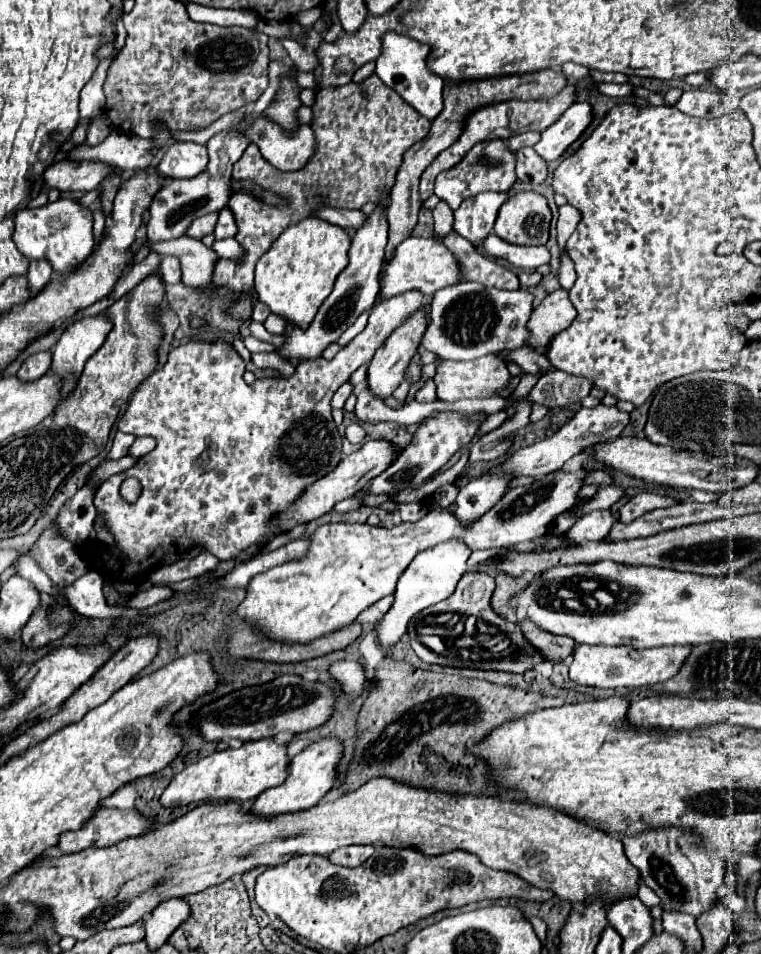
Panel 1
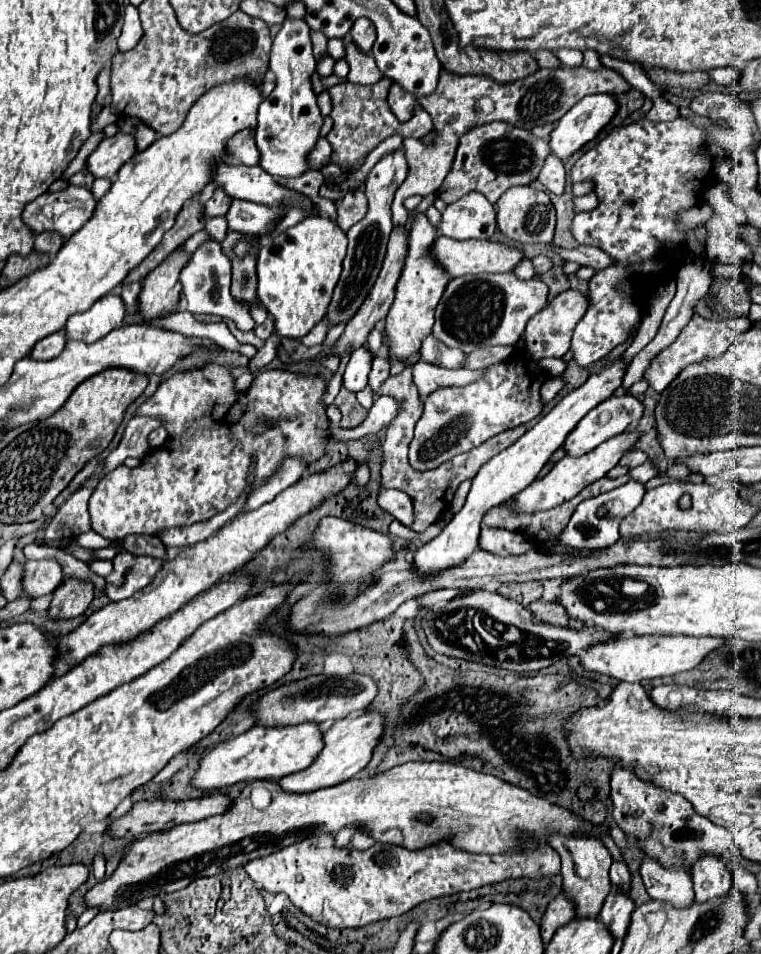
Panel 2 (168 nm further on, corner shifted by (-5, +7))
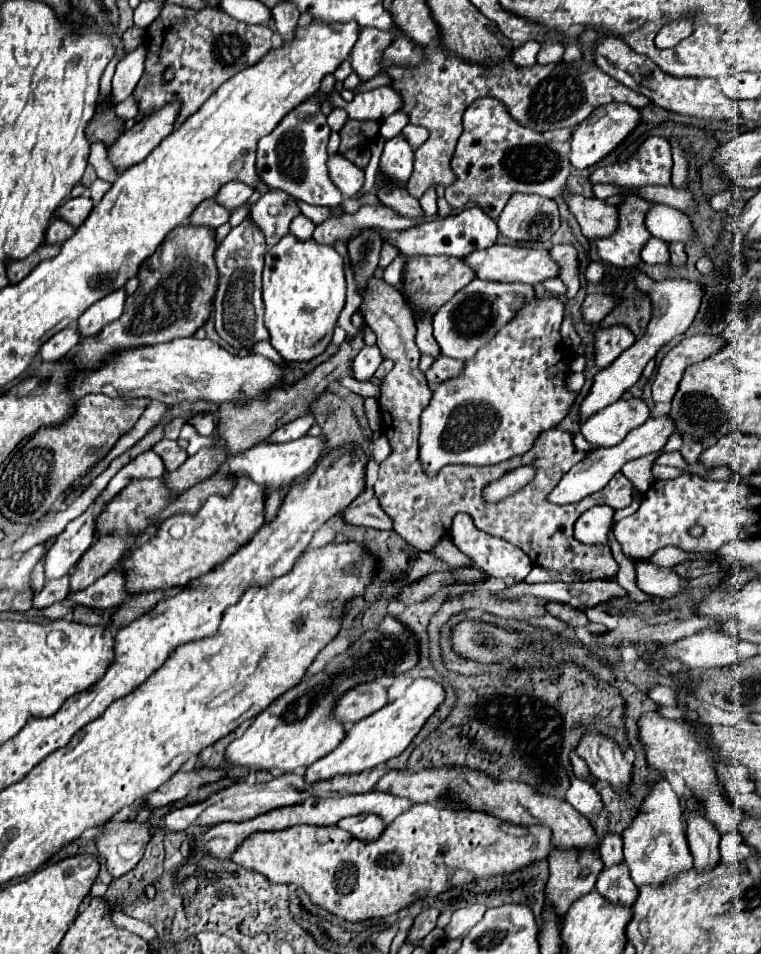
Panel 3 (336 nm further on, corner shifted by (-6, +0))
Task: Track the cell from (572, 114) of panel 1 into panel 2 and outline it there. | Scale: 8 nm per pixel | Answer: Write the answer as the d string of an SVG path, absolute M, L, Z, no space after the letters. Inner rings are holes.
M593 94L577 102L551 132L553 154L561 160L575 154L587 142L597 138L597 134L617 114L617 108L619 104L615 98L605 94Z

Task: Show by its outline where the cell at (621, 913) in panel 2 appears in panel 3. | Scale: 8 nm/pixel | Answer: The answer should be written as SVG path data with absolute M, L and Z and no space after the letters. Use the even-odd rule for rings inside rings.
M626 863L604 869L596 881L596 889L602 897L620 907L632 907L638 899L638 887L630 881Z

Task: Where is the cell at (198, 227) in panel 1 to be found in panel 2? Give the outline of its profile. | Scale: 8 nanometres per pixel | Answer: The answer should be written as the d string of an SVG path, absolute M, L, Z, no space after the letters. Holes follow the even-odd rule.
M215 188L211 200L205 204L205 216L213 218L213 216L225 216L229 206L231 206L233 198L229 198L225 192L221 192L221 188Z

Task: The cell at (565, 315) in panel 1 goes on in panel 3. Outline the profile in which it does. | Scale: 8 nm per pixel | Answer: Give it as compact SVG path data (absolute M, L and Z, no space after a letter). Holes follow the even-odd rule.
M586 295L582 307L580 307L580 315L584 323L600 323L608 311L614 307L616 299L612 295Z

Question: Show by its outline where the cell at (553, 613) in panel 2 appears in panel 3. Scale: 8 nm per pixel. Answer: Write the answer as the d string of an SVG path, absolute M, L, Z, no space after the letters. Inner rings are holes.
M554 601L552 603L546 603L546 611L550 615L554 615L556 619L564 621L566 625L572 625L572 627L584 627L588 623L584 611L574 609L574 607L566 605L566 603L554 603Z

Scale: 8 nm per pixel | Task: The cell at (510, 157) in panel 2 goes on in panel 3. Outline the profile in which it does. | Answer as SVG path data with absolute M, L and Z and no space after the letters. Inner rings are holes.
M490 97L478 99L464 113L464 131L452 157L456 181L446 187L444 199L452 209L476 203L486 215L496 219L512 193L536 193L550 199L560 197L562 185L566 185L572 171L568 153L568 143L546 141L534 129L518 125L500 101Z

